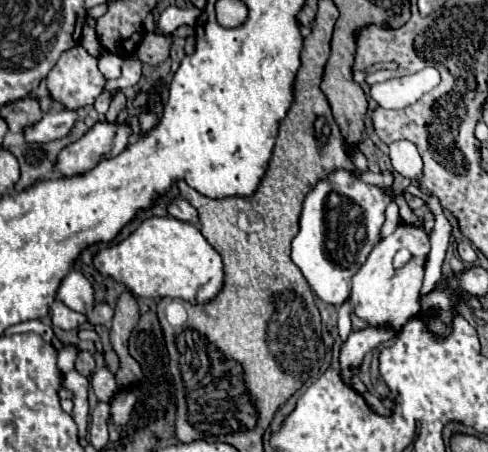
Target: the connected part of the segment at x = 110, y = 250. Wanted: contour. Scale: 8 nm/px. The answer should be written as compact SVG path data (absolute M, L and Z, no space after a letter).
M174 217L146 219L130 237L118 245L104 247L94 257L94 267L102 275L122 281L134 295L162 299L176 297L190 305L210 303L224 287L220 253L204 239L198 227Z

